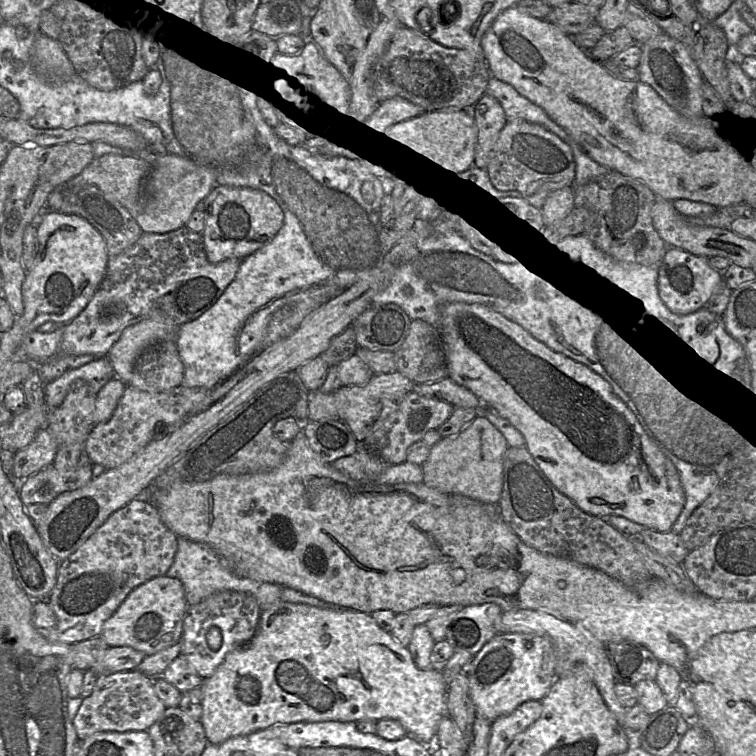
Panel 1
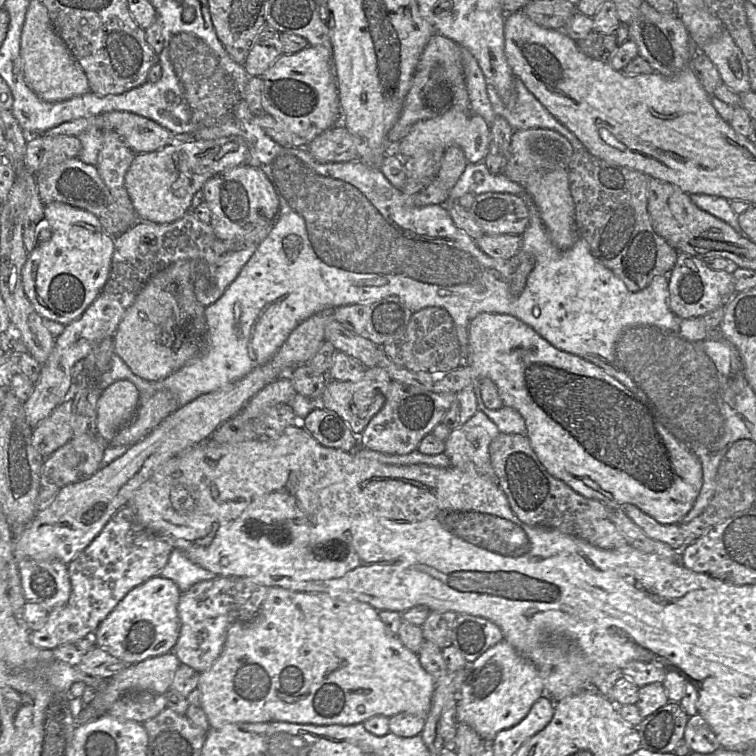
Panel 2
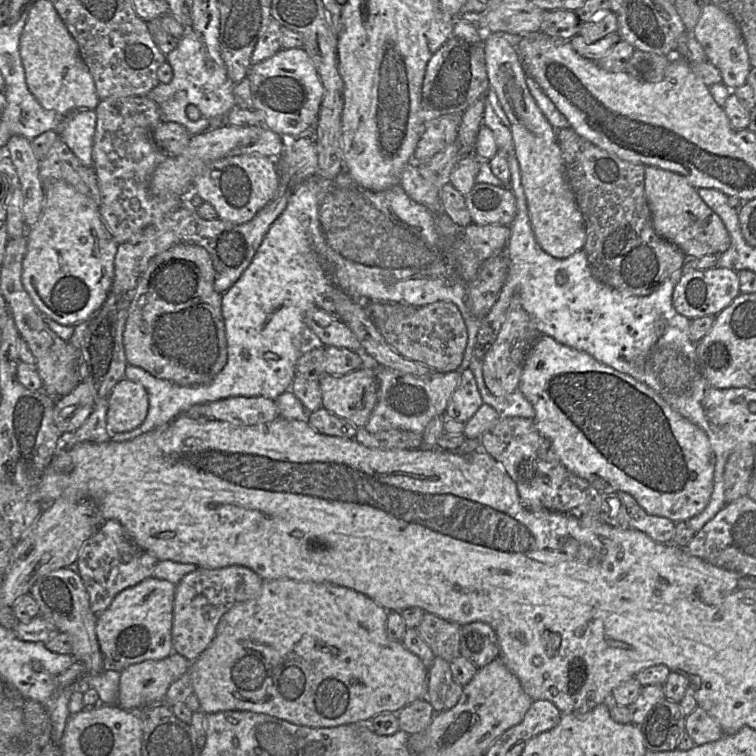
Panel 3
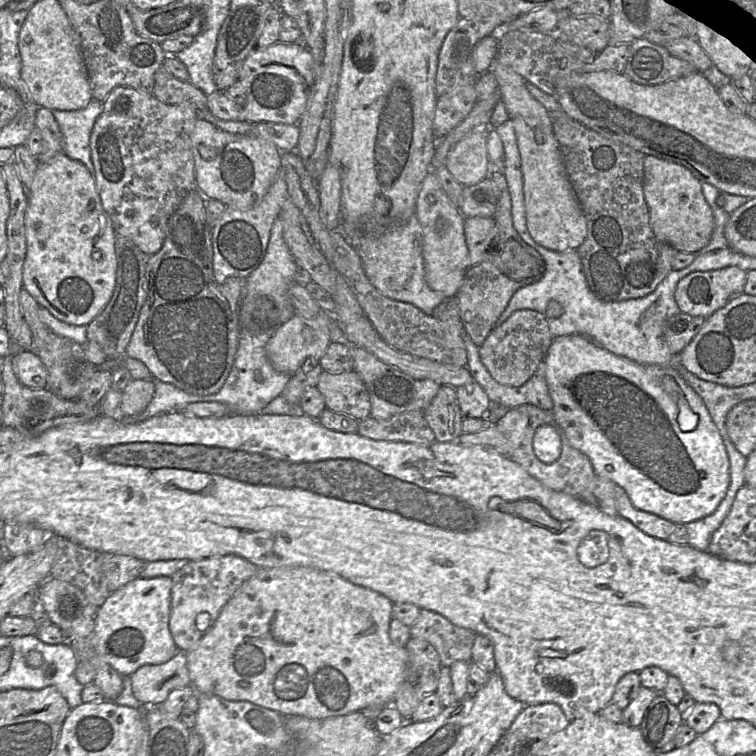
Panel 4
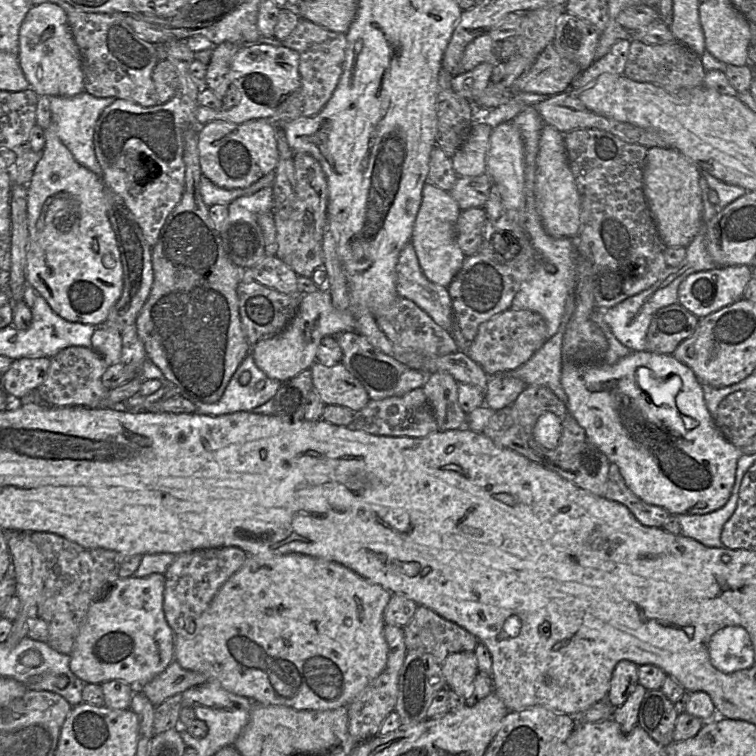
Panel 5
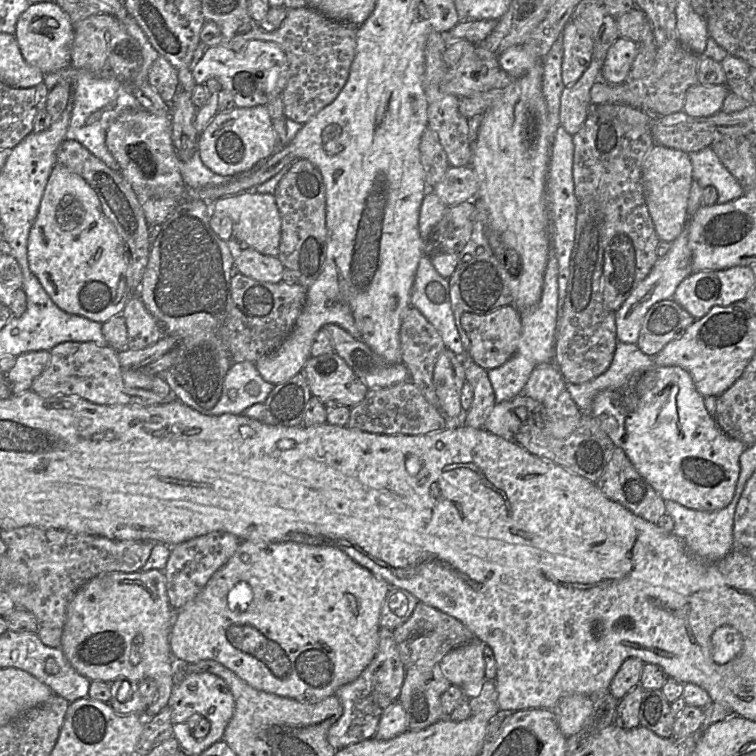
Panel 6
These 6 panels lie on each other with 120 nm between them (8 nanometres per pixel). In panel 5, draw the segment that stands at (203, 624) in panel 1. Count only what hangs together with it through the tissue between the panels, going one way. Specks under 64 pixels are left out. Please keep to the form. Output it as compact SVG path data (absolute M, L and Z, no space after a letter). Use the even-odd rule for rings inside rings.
M238 547L199 549L176 555L165 576L163 610L175 636L192 638L196 620L209 606L219 588L244 564L245 551Z

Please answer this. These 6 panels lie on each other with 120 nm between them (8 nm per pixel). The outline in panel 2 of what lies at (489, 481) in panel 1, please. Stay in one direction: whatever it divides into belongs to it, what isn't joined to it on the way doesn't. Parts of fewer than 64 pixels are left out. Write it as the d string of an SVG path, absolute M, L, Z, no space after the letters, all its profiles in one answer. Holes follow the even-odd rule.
M477 410L465 424L452 430L445 440L443 453L450 461L449 467L462 470L474 466L480 473L493 477L489 446L499 433L497 426Z

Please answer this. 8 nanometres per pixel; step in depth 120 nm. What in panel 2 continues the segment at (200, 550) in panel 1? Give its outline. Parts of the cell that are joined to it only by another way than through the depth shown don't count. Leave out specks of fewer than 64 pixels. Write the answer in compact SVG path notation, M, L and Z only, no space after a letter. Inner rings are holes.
M173 548L160 575L173 580L181 593L189 590L191 586L198 582L217 577L215 573L191 562L178 548Z

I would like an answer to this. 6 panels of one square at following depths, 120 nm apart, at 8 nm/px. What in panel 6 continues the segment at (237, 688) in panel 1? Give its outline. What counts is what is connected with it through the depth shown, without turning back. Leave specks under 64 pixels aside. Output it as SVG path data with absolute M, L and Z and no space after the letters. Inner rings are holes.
M241 540L235 553L211 576L200 593L181 609L173 610L170 649L176 663L194 664L201 660L215 660L257 690L298 701L320 701L335 695L341 686L354 681L374 658L379 643L380 611L390 587L385 580L357 564L336 547Z

